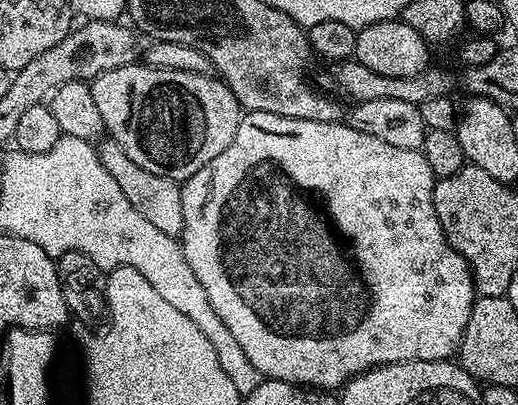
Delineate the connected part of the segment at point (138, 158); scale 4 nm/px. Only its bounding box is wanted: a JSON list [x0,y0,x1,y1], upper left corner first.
[91,62,243,182]

